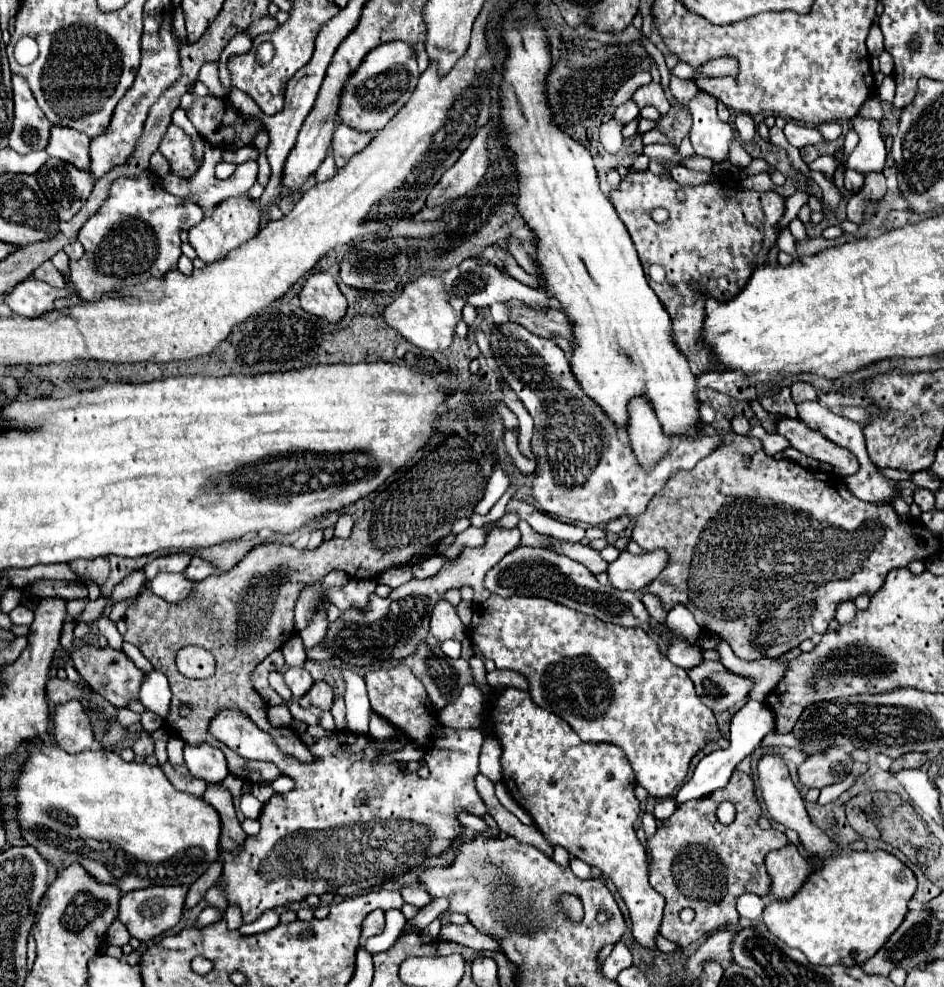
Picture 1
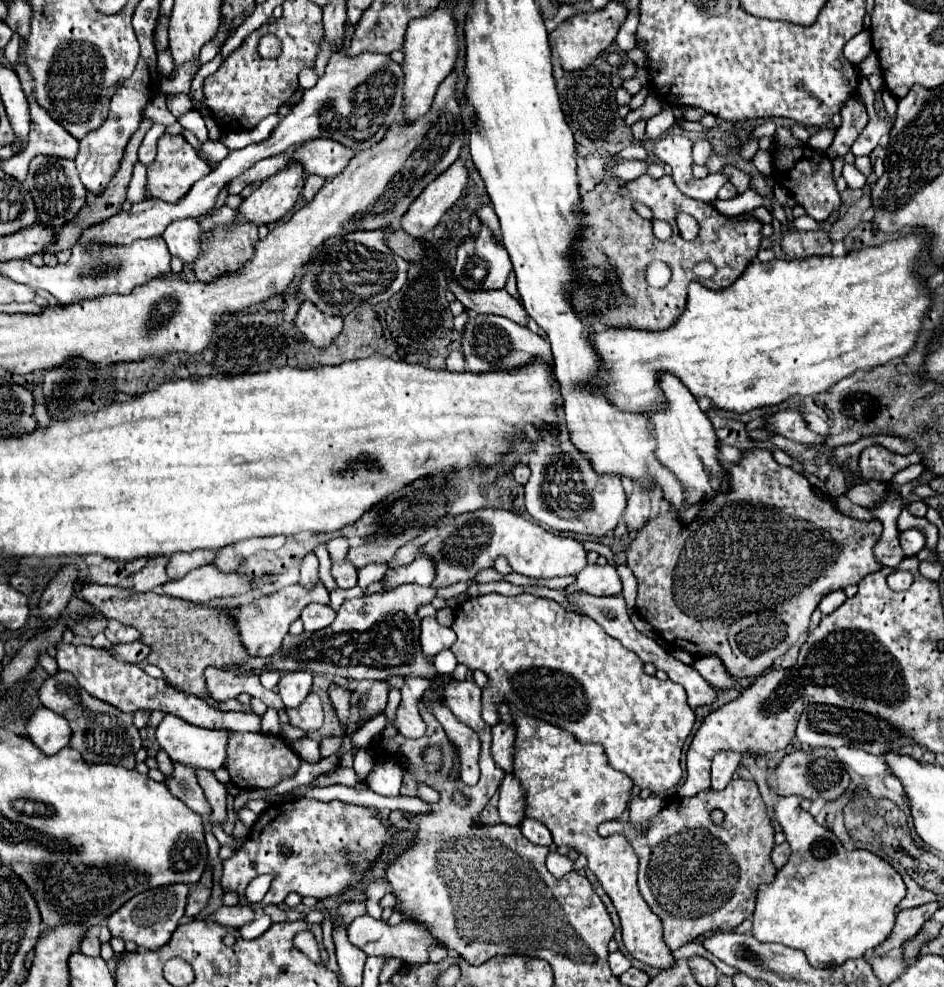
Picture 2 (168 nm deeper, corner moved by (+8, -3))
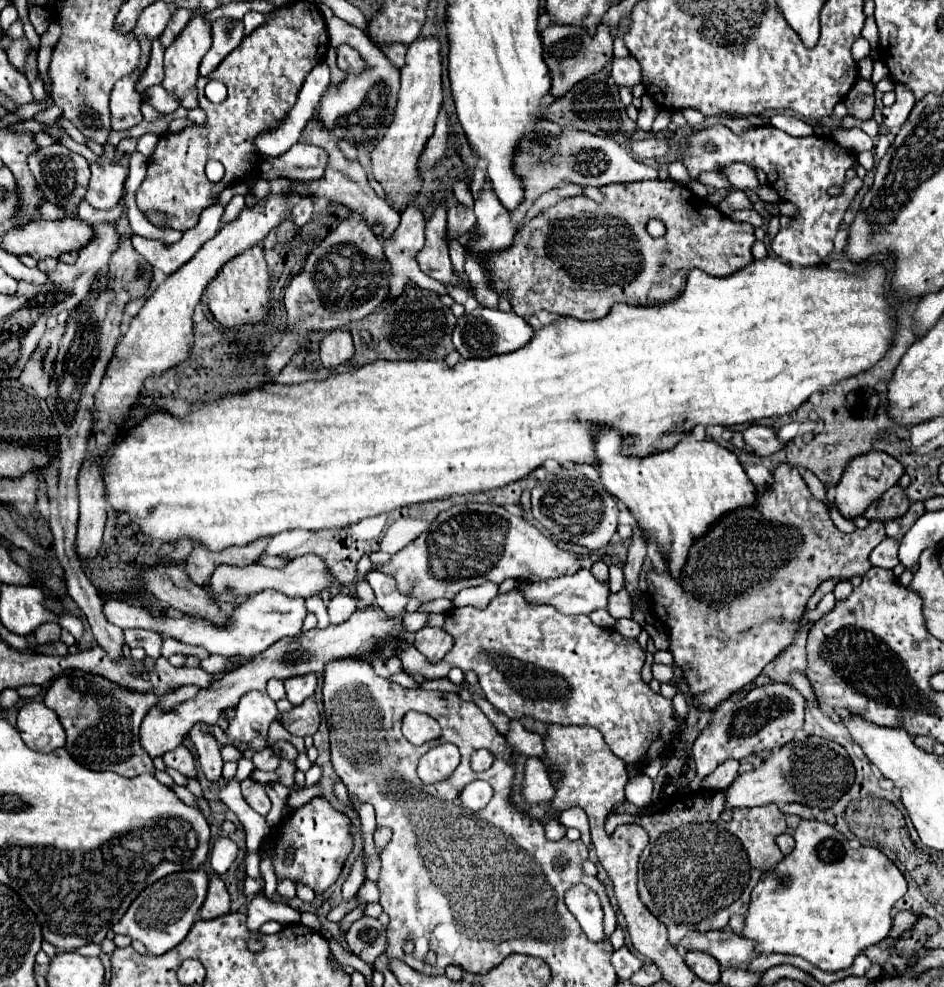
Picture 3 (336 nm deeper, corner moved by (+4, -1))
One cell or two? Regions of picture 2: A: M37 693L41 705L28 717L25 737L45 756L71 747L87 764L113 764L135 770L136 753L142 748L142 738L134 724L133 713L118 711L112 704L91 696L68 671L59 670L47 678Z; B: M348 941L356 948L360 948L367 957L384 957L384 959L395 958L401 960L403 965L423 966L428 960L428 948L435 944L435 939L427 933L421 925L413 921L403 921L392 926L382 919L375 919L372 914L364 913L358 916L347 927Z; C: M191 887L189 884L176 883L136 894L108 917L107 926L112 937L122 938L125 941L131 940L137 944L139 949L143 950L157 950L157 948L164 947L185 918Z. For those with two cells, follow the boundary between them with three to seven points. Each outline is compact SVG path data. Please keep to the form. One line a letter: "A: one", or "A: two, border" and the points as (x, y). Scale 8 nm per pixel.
A: two, border (40, 706), (48, 707), (61, 715), (67, 722), (70, 731), (69, 746)
B: one
C: one

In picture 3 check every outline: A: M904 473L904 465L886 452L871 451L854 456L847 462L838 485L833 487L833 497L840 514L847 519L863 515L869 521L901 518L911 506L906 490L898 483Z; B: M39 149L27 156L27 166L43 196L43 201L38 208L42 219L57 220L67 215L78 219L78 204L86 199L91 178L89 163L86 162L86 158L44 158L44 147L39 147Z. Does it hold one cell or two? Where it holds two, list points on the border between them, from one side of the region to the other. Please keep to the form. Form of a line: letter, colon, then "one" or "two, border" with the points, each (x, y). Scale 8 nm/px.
A: two, border (897, 483), (875, 499), (864, 510), (863, 514)
B: two, border (43, 201), (55, 203), (67, 214)

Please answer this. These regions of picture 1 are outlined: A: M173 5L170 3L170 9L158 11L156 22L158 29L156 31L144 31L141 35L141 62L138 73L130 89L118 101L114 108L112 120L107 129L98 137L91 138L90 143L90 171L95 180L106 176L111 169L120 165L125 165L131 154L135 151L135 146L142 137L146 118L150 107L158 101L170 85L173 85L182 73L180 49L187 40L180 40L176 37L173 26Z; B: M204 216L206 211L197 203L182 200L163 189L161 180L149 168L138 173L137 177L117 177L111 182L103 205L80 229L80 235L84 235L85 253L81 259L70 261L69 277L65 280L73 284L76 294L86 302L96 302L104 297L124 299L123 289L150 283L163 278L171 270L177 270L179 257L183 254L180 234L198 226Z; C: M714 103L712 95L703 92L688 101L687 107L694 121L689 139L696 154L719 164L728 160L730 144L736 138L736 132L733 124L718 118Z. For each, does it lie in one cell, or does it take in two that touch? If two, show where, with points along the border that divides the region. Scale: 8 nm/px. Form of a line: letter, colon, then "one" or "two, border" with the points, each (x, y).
A: one
B: one
C: one

